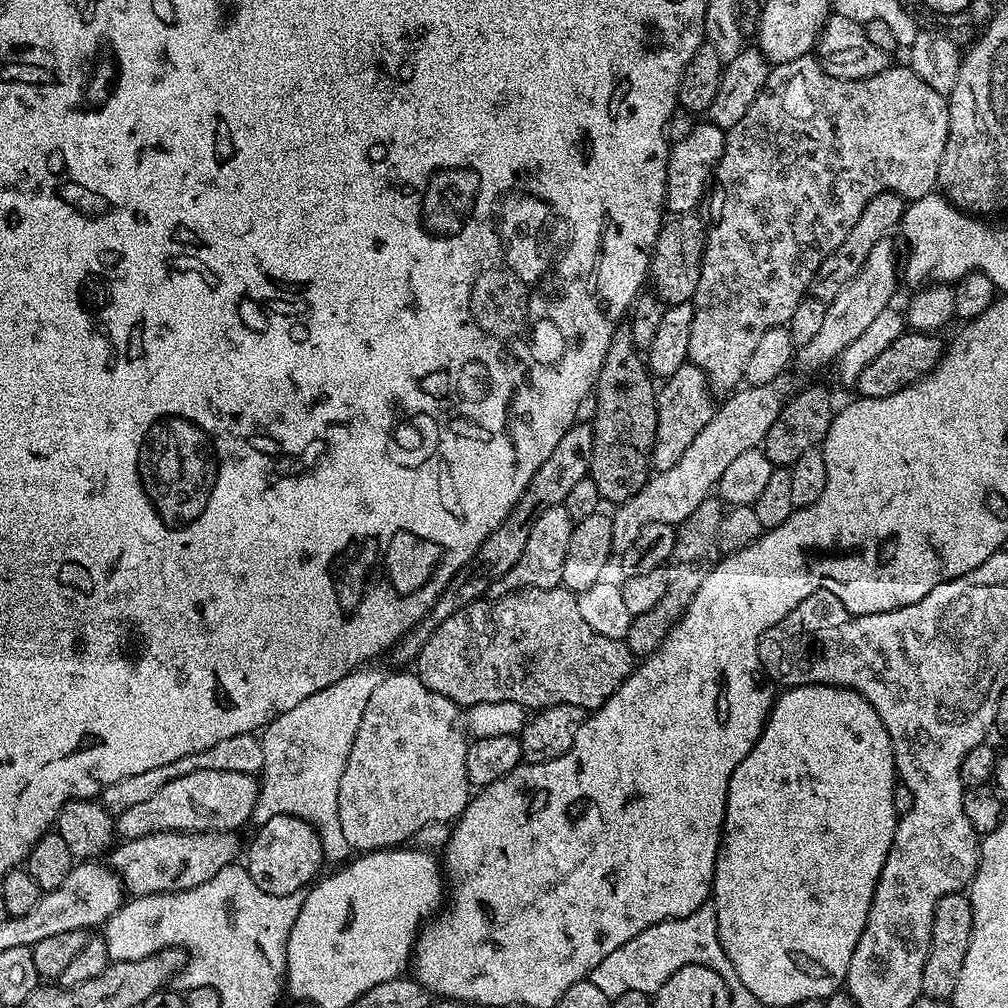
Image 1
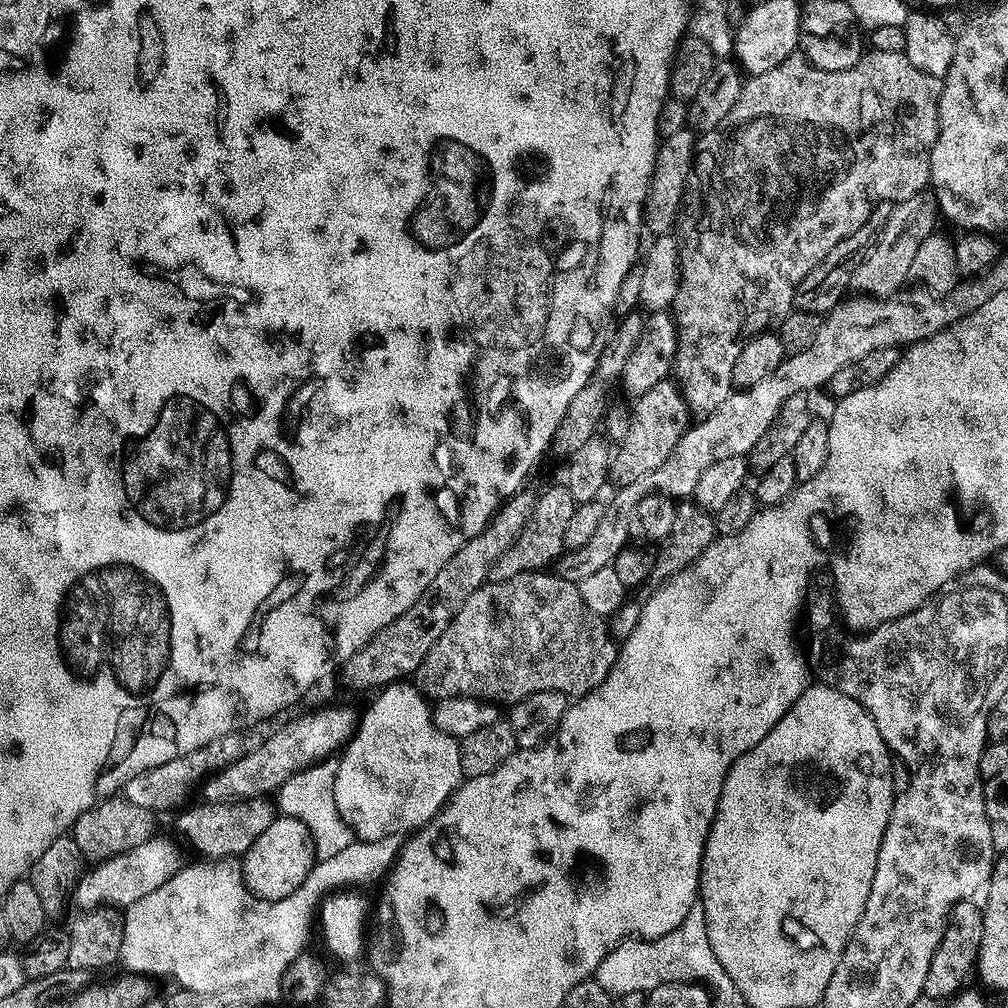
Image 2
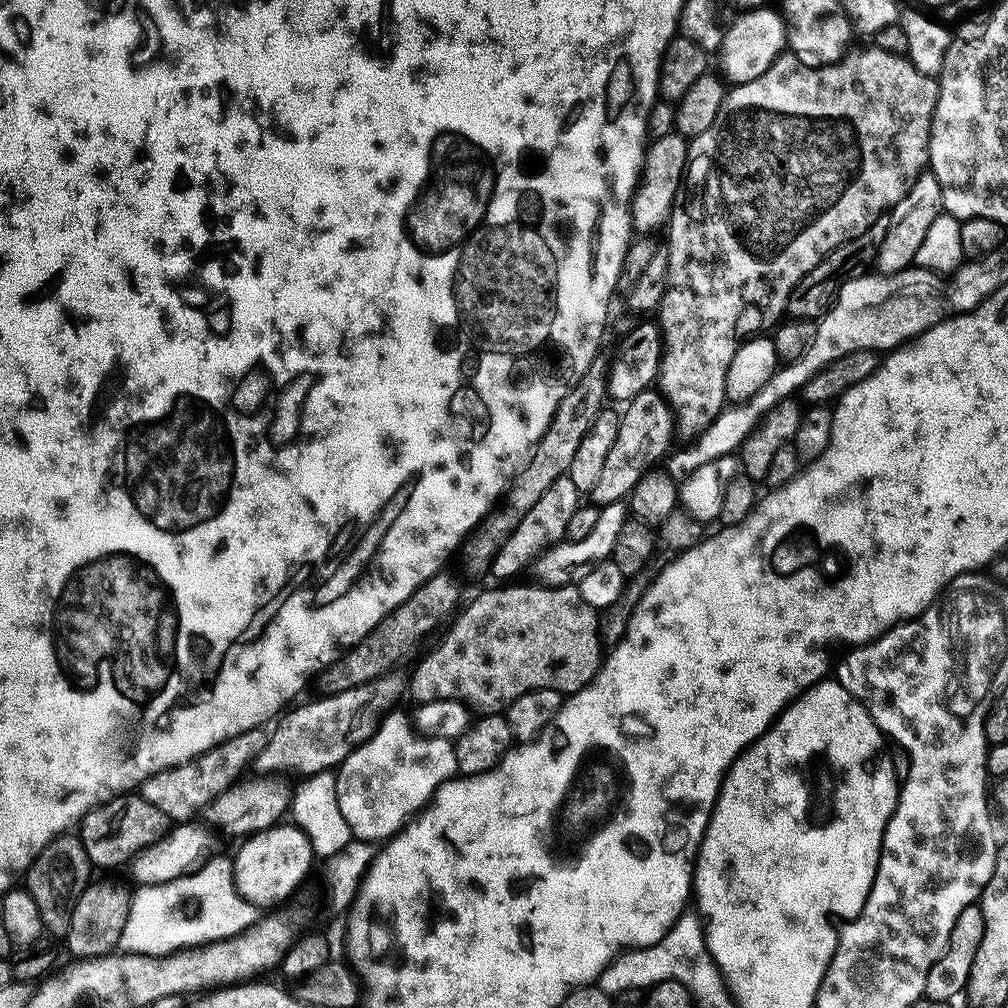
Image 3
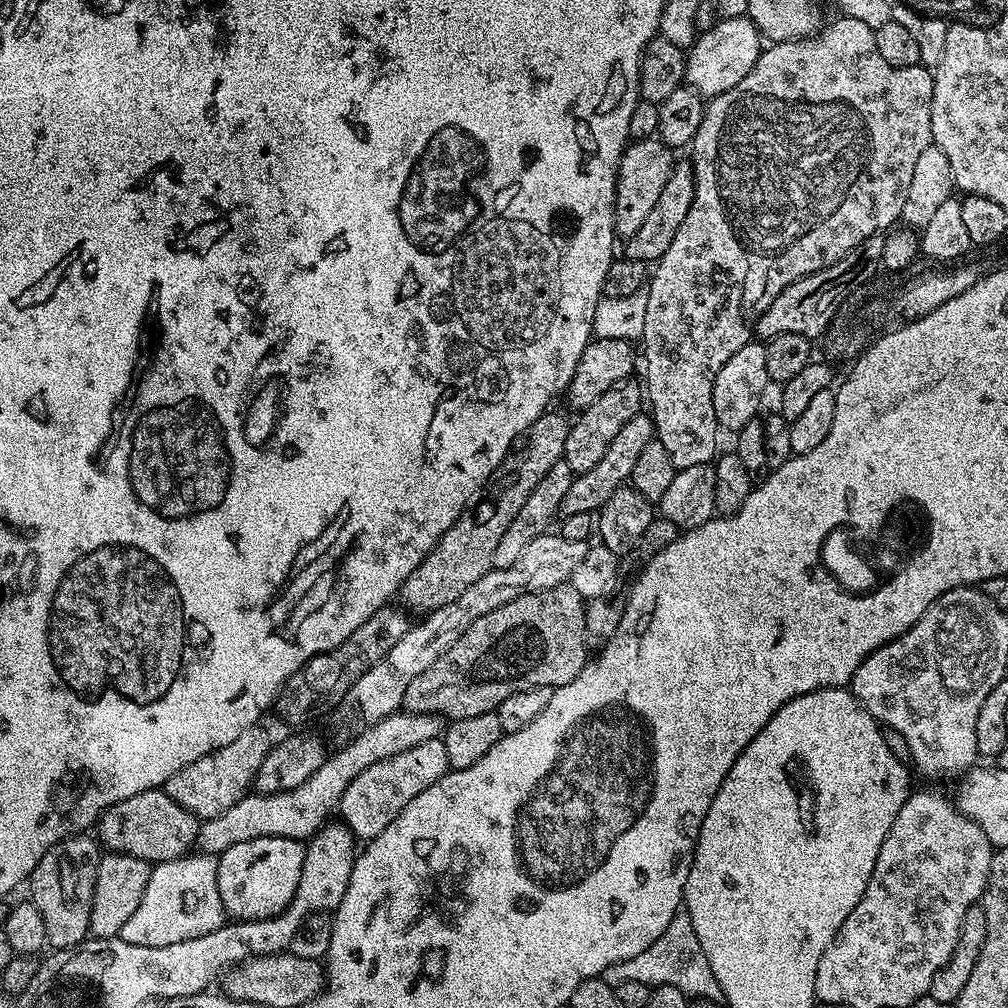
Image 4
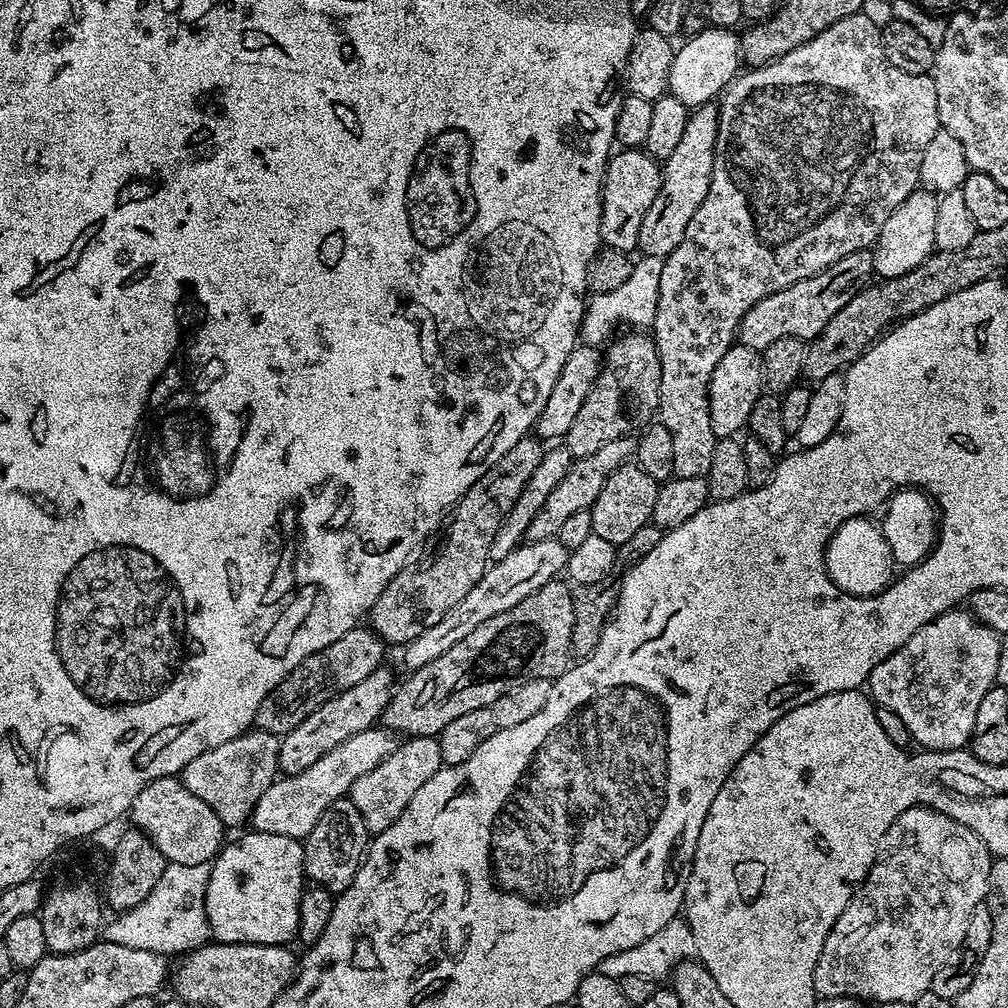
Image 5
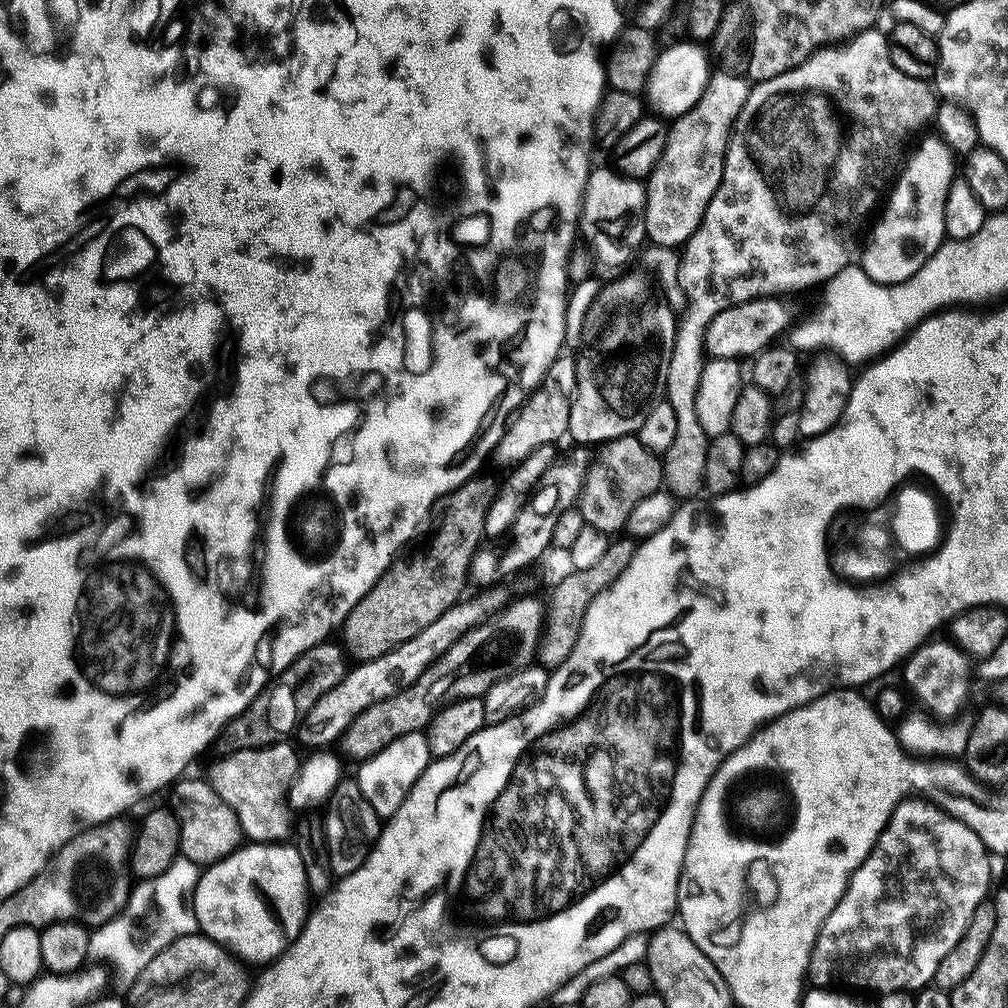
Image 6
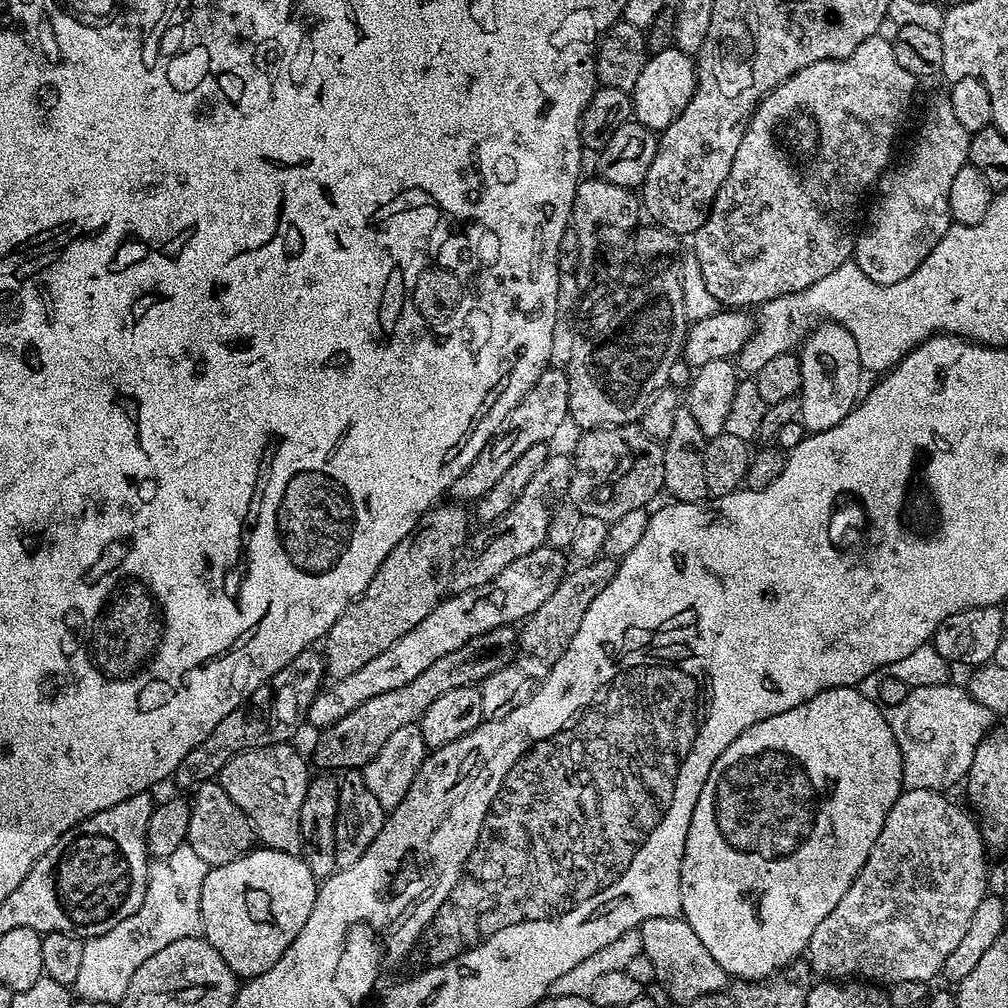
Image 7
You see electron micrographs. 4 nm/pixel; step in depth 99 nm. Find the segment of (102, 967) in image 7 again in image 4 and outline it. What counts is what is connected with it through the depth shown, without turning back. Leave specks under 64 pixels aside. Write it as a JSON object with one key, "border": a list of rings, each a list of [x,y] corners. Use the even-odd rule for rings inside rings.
{"border":[[[188,854],[183,859],[157,863],[146,894],[142,894],[138,910],[130,914],[130,922],[122,926],[119,939],[134,946],[170,946],[218,930],[225,923],[226,913],[218,894],[217,863],[212,854]]]}

